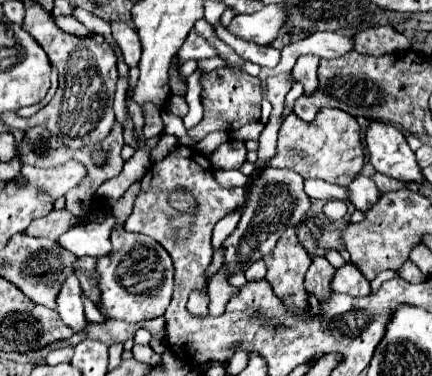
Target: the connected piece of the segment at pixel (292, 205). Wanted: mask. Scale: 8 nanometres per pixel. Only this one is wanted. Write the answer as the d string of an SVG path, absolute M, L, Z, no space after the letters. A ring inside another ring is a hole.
M271 168L265 174L257 174L257 178L247 180L245 184L245 206L241 212L239 226L233 234L223 242L225 250L225 266L229 266L231 274L237 270L247 270L247 264L263 258L273 250L277 238L289 228L301 224L311 208L311 198L303 190L303 178L297 172ZM287 200L287 204L285 204Z

